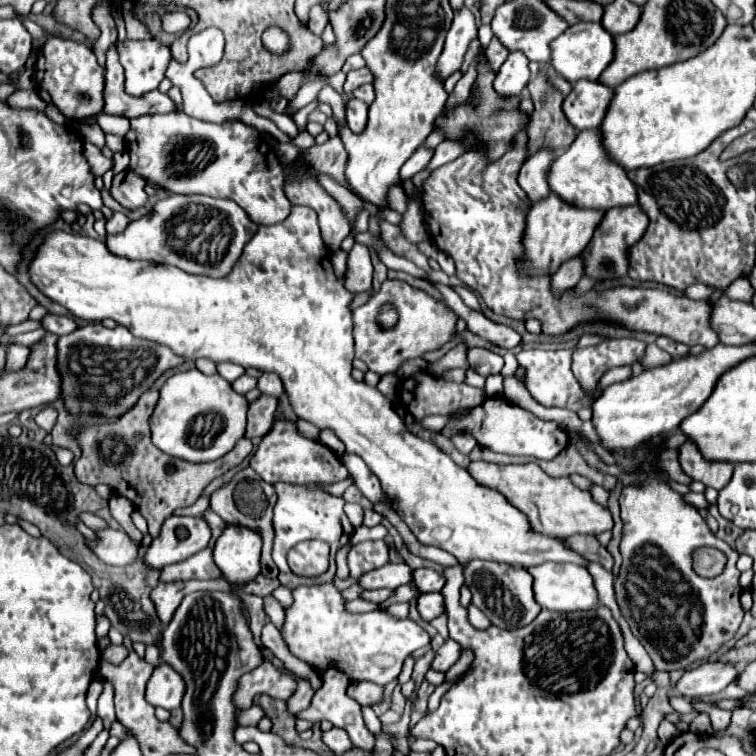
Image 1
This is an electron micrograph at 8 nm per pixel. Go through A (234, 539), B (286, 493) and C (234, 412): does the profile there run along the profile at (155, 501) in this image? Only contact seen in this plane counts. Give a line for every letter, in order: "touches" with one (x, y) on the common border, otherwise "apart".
A: apart
B: apart
C: touches (177, 456)

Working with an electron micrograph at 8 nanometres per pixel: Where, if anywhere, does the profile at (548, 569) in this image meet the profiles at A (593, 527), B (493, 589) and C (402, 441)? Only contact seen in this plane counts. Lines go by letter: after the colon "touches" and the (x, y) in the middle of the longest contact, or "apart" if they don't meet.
A: apart
B: touches (532, 578)
C: touches (556, 562)

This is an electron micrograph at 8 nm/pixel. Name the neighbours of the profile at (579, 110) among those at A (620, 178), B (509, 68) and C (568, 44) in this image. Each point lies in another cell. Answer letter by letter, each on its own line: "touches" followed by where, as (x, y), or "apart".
A: touches (588, 128)
B: apart
C: touches (585, 79)

